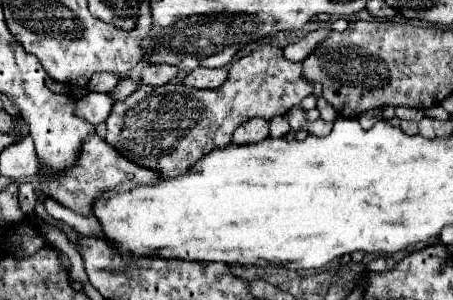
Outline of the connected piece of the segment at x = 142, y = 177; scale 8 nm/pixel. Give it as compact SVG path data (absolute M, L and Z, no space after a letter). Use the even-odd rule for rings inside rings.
M89 136L87 142L81 148L81 158L77 160L75 168L65 172L59 178L47 178L43 176L41 180L41 190L45 192L45 196L55 198L57 202L61 202L63 206L71 208L77 214L85 214L85 216L93 216L93 204L101 198L103 192L113 190L115 186L123 184L123 182L135 182L135 184L155 184L163 180L161 174L157 174L155 170L137 166L135 162L129 162L127 158L123 158L117 150L113 150L113 146L109 146L103 138L99 136Z

